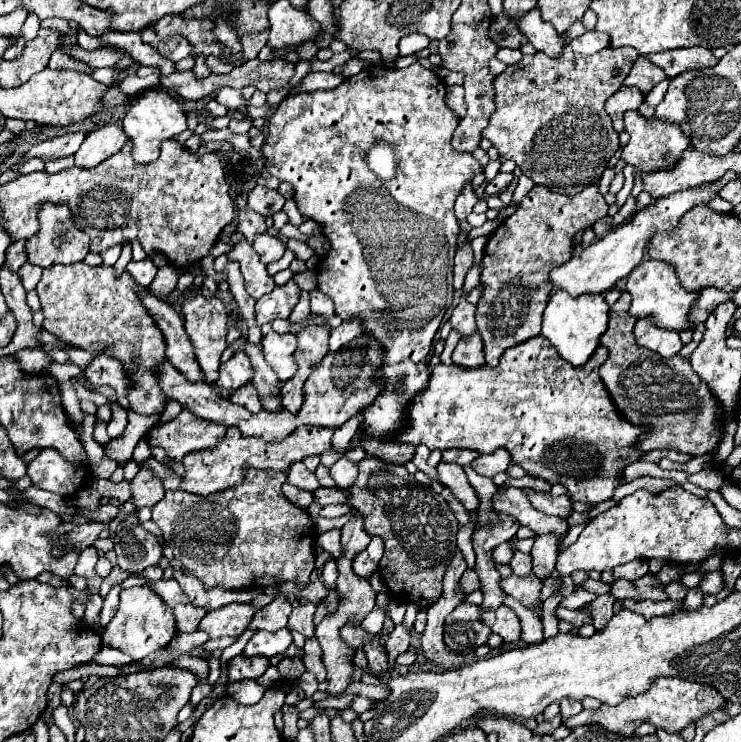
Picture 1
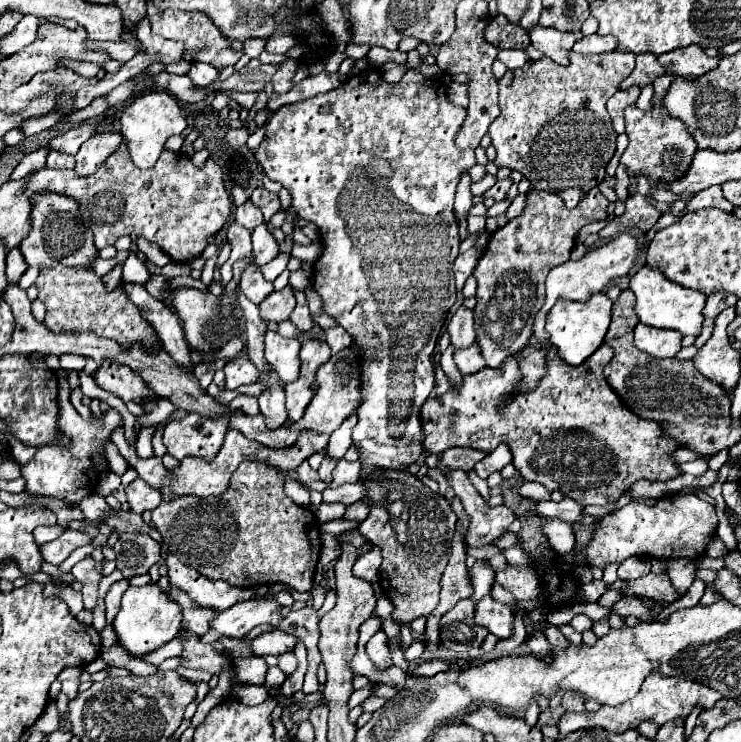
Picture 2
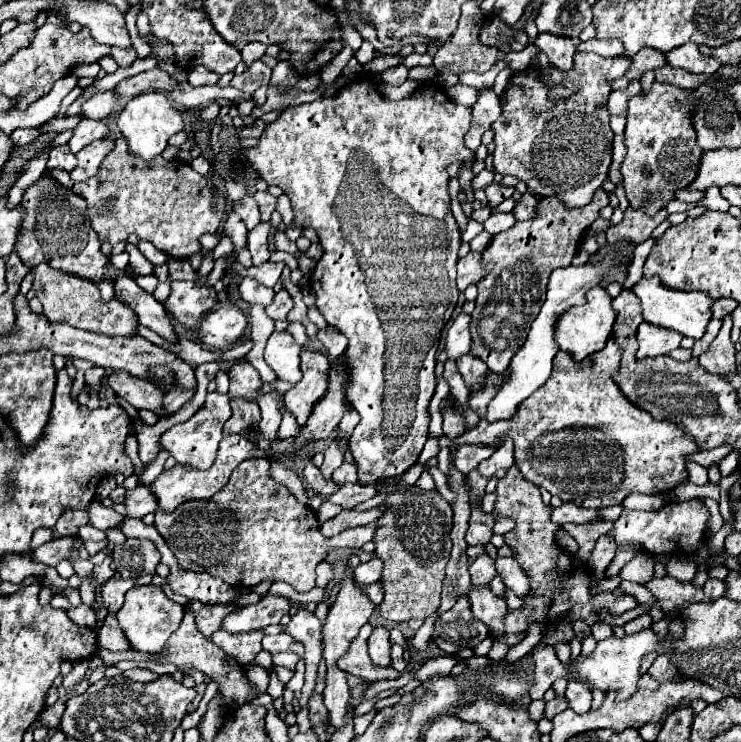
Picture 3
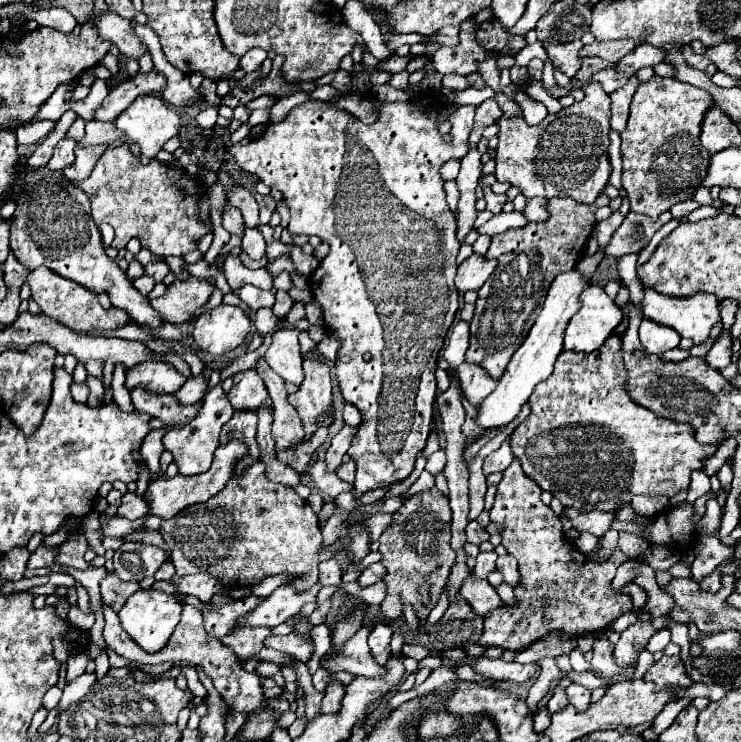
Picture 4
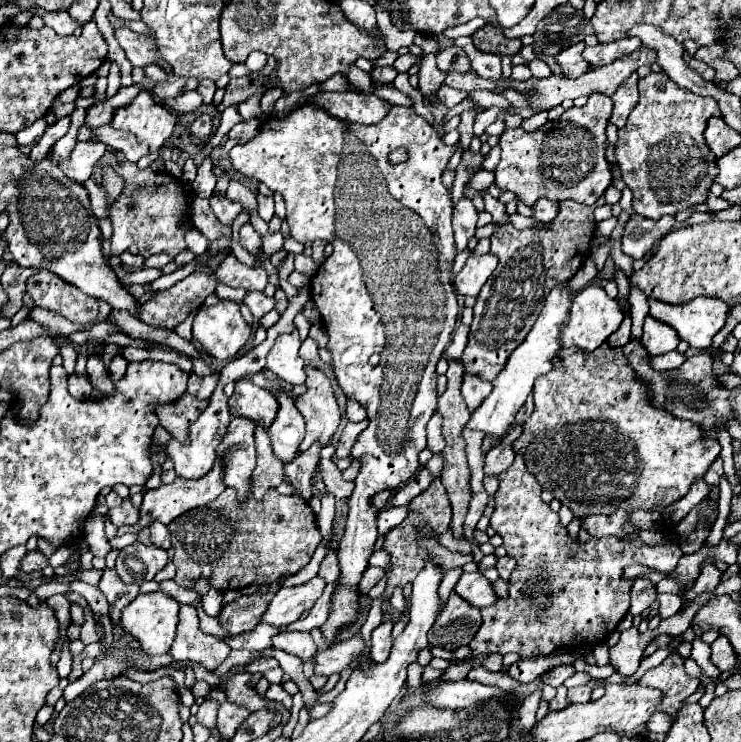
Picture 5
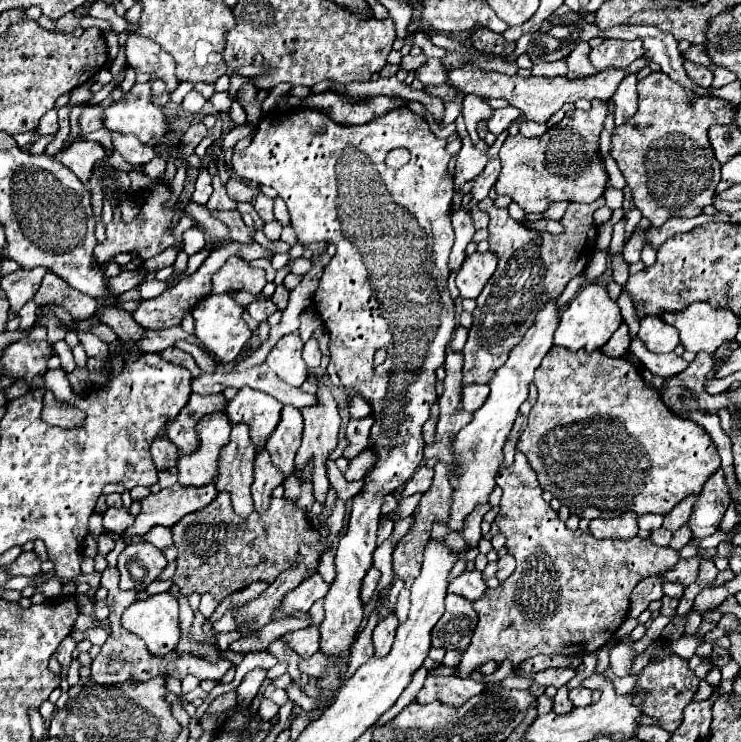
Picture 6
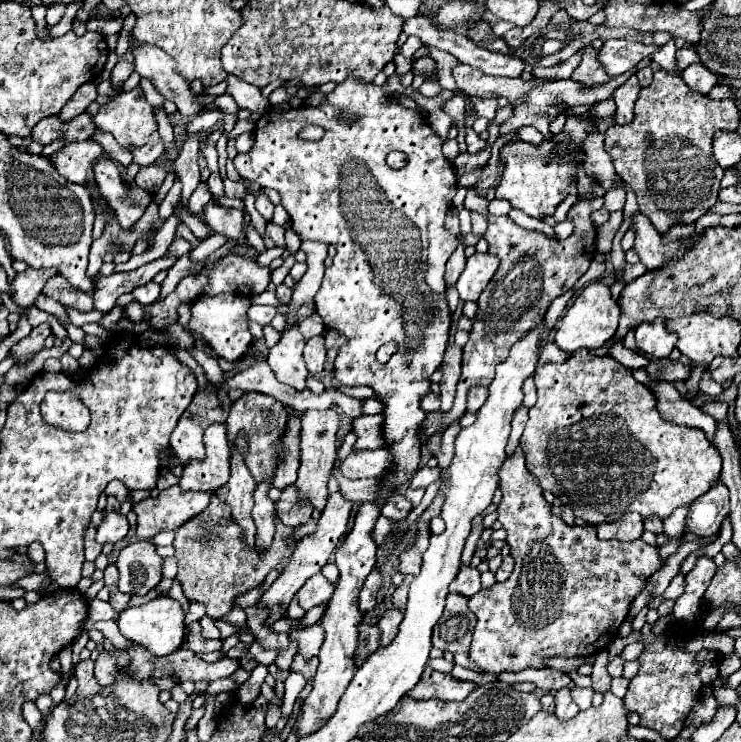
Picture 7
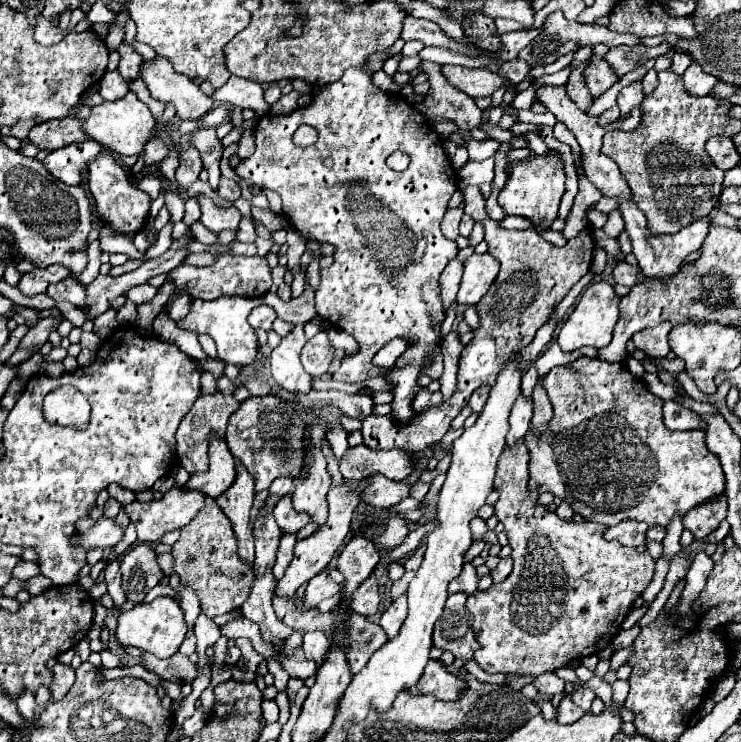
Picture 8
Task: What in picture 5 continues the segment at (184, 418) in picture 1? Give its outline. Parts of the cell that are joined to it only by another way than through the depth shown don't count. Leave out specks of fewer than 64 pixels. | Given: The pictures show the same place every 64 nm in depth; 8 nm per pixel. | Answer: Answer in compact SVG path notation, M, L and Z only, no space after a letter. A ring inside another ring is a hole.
M218 384L214 394L210 396L208 408L200 414L200 418L192 424L192 428L188 428L188 442L180 444L178 440L170 438L168 444L166 444L166 452L174 460L174 470L180 478L194 480L194 478L200 478L206 472L210 472L210 468L214 464L214 458L216 458L216 446L222 442L222 436L224 436L226 426L230 424L230 420L232 420L232 414L228 412L228 398L224 394L224 386Z

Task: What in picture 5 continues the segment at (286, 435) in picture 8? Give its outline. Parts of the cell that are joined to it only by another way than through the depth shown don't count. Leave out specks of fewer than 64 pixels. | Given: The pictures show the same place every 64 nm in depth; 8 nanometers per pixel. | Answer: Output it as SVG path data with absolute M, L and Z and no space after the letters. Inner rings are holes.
M248 378L236 380L236 388L234 388L234 394L230 396L228 404L230 404L230 412L234 416L252 418L256 422L264 418L266 426L272 424L276 410L278 410L276 398L268 390L252 384L252 380L248 380Z

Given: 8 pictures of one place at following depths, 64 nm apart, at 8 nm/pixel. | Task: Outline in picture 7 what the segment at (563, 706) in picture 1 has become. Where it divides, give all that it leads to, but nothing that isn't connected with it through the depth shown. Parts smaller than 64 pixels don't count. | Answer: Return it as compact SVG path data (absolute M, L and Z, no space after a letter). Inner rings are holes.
M574 688L572 690L572 700L580 706L580 710L586 710L592 706L592 696L594 696L592 688Z

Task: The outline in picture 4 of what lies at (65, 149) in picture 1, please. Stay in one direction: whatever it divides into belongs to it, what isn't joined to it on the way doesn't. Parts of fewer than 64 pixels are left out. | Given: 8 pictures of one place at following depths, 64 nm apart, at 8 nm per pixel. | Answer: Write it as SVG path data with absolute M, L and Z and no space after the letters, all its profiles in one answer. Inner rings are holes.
M90 120L86 122L86 132L84 138L76 142L78 148L92 146L92 144L120 144L120 142L130 142L118 128L114 128L112 122L100 122L100 120Z

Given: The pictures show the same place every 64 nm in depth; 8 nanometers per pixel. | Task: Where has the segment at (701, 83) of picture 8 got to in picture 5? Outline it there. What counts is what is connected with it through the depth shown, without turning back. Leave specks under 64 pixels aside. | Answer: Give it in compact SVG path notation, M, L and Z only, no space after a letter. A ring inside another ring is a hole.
M686 54L686 62L690 64L690 68L694 68L700 76L704 76L706 80L714 80L714 70L712 70L712 66L708 66L706 62L702 62L702 60L696 60L694 56L690 56L690 54Z

